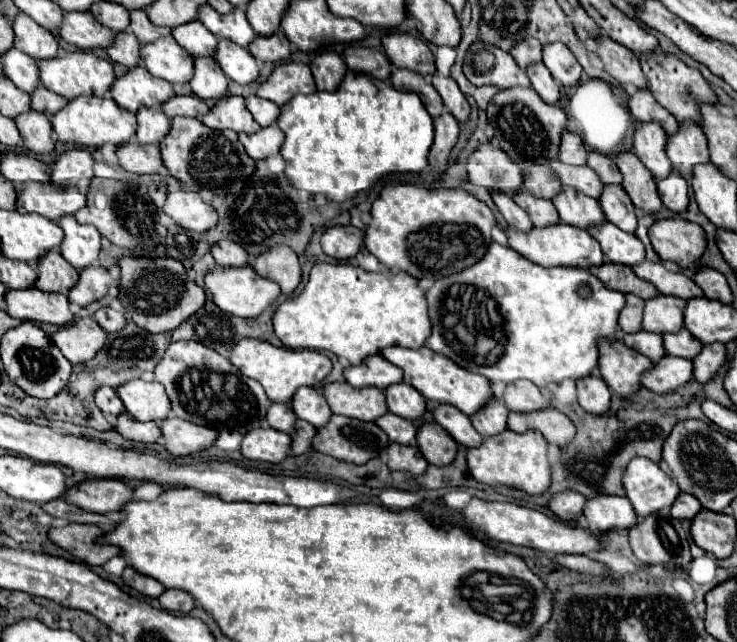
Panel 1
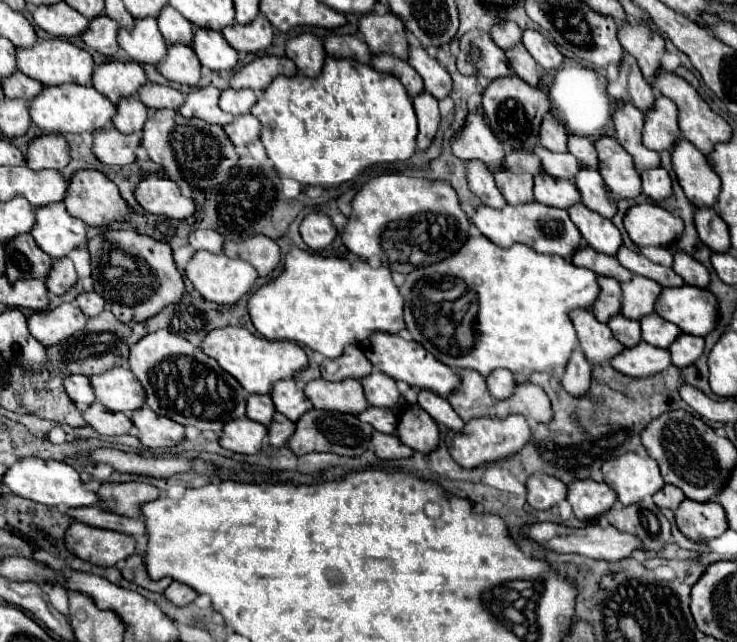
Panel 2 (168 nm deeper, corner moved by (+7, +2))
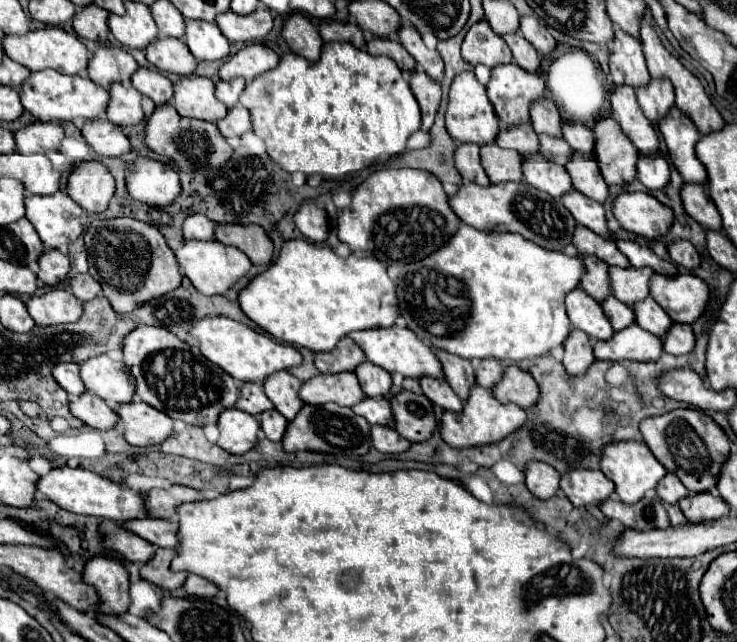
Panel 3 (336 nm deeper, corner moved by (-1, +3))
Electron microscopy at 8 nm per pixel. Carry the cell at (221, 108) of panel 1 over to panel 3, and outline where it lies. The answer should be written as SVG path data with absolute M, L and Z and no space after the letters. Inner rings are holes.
M188 75L174 83L174 107L178 115L216 123L226 115L224 103L214 95L214 83L208 77Z

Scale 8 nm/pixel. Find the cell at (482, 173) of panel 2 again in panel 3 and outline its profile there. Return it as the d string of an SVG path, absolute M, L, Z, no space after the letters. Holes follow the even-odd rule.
M460 143L454 149L454 165L462 173L464 181L474 181L478 185L490 185L480 165L480 149L474 143Z

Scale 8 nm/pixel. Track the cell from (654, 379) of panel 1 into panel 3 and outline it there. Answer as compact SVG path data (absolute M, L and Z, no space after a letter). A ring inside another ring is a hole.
M632 323L630 327L616 331L608 341L594 341L594 357L606 361L654 361L662 355L662 341Z

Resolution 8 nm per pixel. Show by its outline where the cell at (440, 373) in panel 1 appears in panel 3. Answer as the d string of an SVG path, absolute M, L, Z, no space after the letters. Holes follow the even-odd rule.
M392 325L386 329L352 331L348 337L354 343L358 343L358 347L364 351L364 355L370 363L376 363L378 367L386 369L388 373L402 373L404 377L414 377L414 379L418 379L422 375L442 379L442 365L438 363L438 359L434 359L434 353L430 351L430 347L424 345L410 329L400 329L400 327Z

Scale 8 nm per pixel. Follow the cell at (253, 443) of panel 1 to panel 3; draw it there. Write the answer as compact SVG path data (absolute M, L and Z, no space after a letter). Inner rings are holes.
M226 409L218 417L218 447L222 447L228 453L242 455L250 451L256 445L256 433L258 433L258 419L250 413L242 413L240 409Z

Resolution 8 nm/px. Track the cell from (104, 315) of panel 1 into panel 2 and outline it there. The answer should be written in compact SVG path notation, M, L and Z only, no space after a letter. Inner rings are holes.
M84 292L84 294L80 294L78 298L76 298L76 302L78 302L78 308L86 314L86 316L98 316L102 310L104 310L104 306L106 306L106 302L96 294L96 292Z

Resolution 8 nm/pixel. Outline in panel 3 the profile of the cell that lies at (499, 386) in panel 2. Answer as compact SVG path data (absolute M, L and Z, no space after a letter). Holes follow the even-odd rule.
M494 357L476 361L476 383L480 383L480 387L492 389L492 385L502 377L502 373L504 369Z

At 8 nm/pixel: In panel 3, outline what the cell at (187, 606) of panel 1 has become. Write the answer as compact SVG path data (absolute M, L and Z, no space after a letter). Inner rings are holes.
M188 575L184 589L188 595L196 595L196 597L214 597L218 593L218 587L214 587L212 581L202 579L200 575Z

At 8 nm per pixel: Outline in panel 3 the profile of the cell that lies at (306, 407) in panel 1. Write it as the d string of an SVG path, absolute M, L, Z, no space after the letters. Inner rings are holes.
M278 371L266 377L264 381L264 393L274 403L274 407L286 417L294 419L294 415L302 409L302 401L298 399L298 389L302 387L302 381L290 375L288 371Z

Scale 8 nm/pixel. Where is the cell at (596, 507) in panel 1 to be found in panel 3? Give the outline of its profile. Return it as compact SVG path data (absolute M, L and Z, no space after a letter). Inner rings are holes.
M572 469L562 473L560 489L572 501L574 507L600 505L614 493L614 483L606 479L602 471L594 469Z

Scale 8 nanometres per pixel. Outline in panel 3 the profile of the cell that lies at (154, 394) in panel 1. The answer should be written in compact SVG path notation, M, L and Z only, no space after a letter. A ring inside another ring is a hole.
M106 353L90 357L80 363L80 377L84 387L104 399L110 407L128 403L134 397L134 383L122 361L110 359Z

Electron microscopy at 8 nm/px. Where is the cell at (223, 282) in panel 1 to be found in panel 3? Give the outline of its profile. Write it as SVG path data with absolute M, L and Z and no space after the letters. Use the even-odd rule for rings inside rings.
M214 239L212 241L186 241L174 253L176 253L182 273L190 279L190 283L202 295L220 295L222 291L226 291L226 287L230 287L236 279L240 279L252 265L250 259L246 259L246 255L242 255L242 251L238 251L232 245L218 243Z

